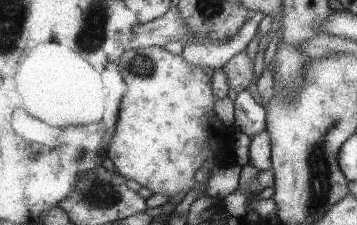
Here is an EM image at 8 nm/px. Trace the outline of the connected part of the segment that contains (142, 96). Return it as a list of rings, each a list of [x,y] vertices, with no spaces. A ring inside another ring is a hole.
[[[160,46],[129,50],[122,56],[120,65],[130,92],[124,99],[118,130],[112,138],[109,154],[120,175],[136,181],[154,195],[161,194],[167,199],[179,201],[196,186],[194,176],[202,166],[208,167],[204,165],[207,160],[238,164],[234,142],[238,134],[235,128],[225,126],[214,112],[216,92],[210,70],[195,66],[184,60],[184,56],[176,56]]]

